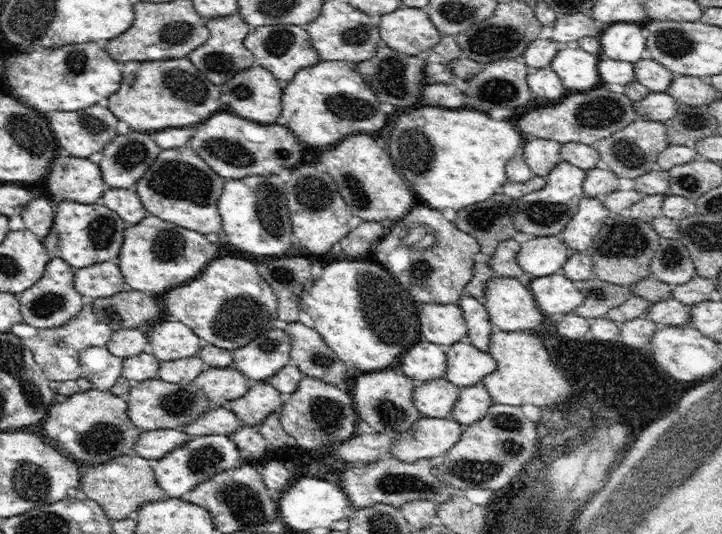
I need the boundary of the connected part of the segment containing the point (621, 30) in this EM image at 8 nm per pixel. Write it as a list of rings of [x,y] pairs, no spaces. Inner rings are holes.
[[[616,23],[600,34],[601,50],[612,60],[634,64],[646,48],[645,26],[638,23]]]

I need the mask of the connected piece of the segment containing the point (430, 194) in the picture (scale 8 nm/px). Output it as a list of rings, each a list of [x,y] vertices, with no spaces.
[[[424,106],[402,114],[392,130],[390,156],[396,170],[404,174],[430,208],[462,210],[468,204],[488,200],[506,180],[504,166],[518,155],[524,136],[508,120],[492,120],[478,110],[450,110]]]

